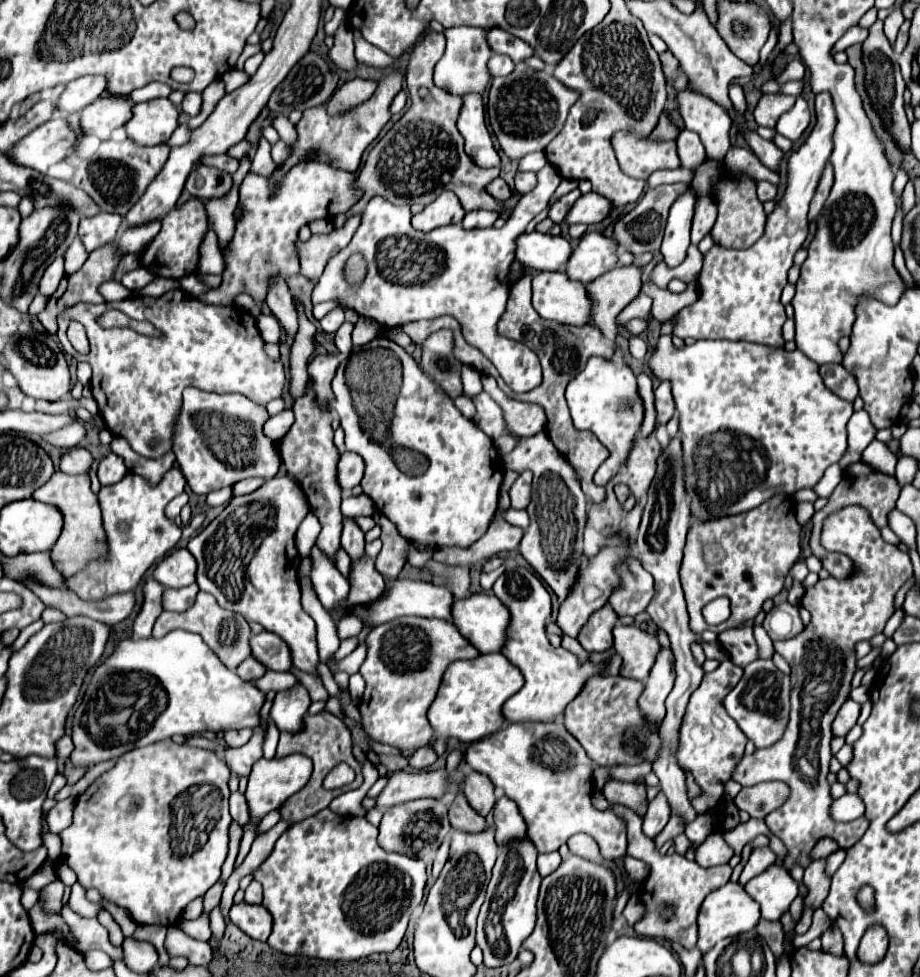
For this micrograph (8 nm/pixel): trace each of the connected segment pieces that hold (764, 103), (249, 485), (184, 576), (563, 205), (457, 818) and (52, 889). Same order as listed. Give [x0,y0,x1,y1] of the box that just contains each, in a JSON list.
[[756,94,796,114],[232,478,264,496],[154,548,196,588],[550,188,582,224],[448,792,486,832],[40,880,64,914]]

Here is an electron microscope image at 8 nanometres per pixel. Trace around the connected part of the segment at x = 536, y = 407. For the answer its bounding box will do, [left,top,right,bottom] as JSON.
[482,376,548,436]

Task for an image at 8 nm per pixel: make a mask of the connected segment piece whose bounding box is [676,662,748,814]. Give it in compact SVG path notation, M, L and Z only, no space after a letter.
M720 662L714 672L704 674L700 686L692 692L686 706L686 714L680 726L676 760L682 770L690 772L700 786L700 794L692 798L692 806L698 814L720 814L724 800L724 784L732 778L734 768L744 756L748 738L740 732L736 722L726 714L724 698L742 678L742 668L732 662Z

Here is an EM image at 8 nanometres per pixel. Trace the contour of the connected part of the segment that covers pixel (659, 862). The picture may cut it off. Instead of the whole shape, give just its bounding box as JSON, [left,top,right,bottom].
[612,806,732,948]

